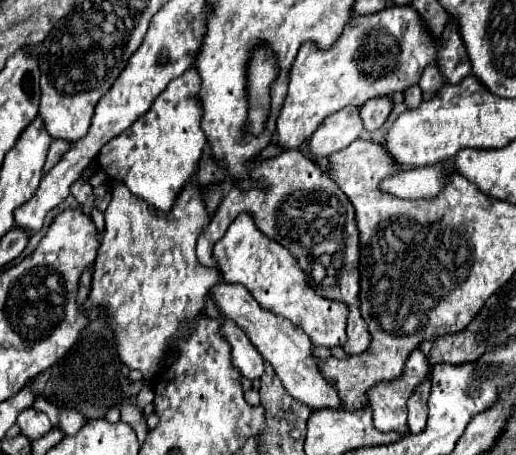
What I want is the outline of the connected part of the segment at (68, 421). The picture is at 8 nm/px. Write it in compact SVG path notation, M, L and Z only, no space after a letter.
M62 411L60 413L60 429L66 435L76 435L84 423L84 415L78 411Z

